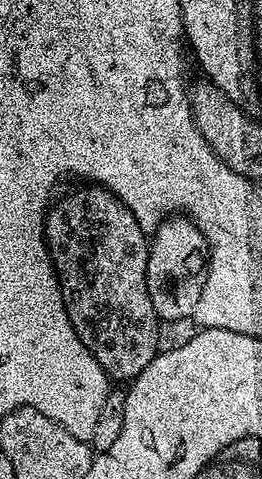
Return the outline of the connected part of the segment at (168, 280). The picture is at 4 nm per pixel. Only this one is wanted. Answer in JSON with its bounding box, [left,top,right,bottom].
[147,215,208,321]

